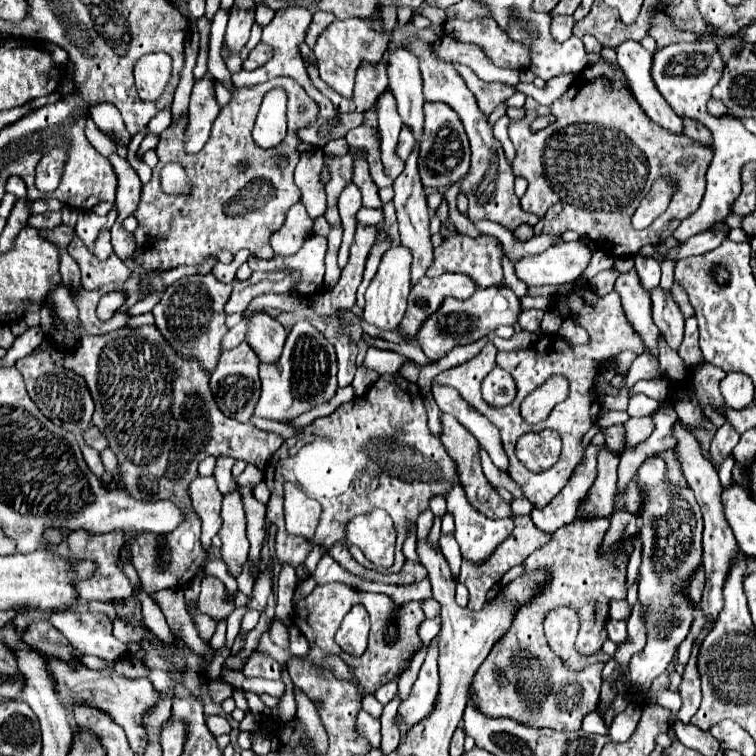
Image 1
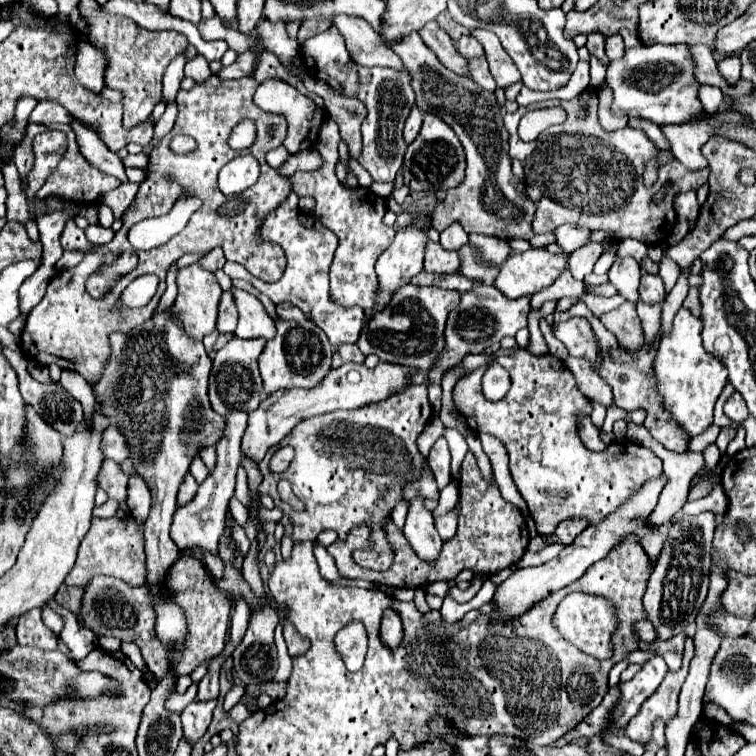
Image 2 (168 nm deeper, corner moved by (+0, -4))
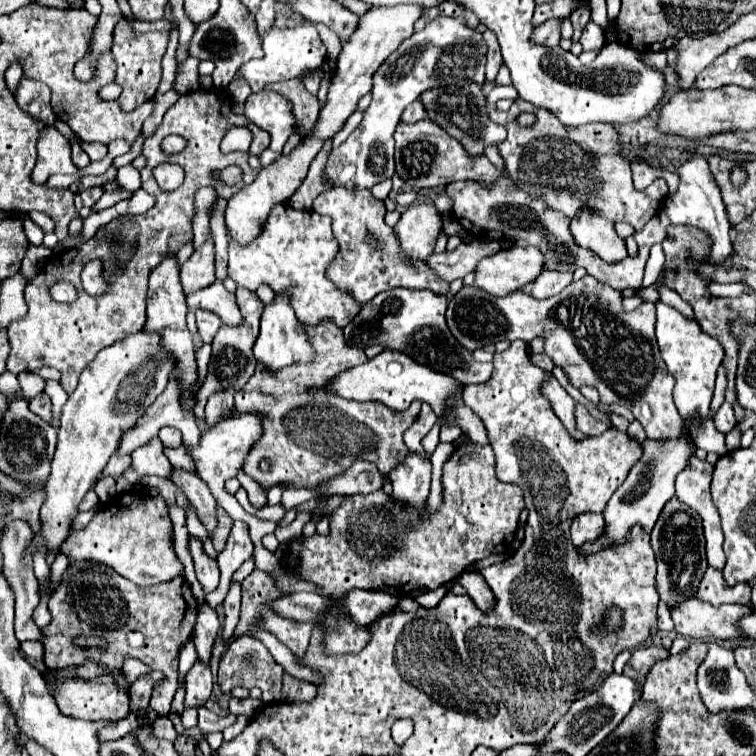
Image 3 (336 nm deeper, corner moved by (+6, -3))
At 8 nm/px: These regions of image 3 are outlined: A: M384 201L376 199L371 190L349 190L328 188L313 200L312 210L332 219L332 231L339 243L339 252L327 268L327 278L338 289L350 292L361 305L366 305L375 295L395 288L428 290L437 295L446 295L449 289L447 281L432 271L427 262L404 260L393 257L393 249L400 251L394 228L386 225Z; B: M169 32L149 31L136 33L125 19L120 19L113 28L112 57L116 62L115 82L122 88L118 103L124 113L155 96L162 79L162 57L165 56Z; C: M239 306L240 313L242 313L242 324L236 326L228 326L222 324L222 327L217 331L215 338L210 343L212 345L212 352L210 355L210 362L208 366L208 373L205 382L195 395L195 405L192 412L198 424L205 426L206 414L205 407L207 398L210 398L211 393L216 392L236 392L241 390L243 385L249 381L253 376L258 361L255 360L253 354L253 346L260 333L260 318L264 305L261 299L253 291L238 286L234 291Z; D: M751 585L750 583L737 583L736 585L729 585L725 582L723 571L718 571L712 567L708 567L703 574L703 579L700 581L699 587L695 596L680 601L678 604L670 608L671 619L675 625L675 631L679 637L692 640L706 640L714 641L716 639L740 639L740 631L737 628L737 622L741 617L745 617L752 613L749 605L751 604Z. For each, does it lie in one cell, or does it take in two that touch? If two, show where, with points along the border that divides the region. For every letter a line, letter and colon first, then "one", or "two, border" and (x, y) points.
A: one
B: one
C: one
D: two, border (693, 596), (713, 605), (739, 603), (748, 606)

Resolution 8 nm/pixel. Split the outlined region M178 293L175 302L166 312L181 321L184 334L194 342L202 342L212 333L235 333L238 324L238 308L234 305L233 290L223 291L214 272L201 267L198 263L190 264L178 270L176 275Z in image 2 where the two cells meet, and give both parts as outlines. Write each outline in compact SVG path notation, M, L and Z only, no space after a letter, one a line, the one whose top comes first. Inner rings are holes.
M198 263L190 264L178 270L176 284L176 300L166 312L181 321L184 334L194 342L202 342L208 334L217 333L218 306L224 291L219 286L215 273L205 270Z
M226 290L218 306L217 333L235 333L238 324L238 308L234 305L233 290Z

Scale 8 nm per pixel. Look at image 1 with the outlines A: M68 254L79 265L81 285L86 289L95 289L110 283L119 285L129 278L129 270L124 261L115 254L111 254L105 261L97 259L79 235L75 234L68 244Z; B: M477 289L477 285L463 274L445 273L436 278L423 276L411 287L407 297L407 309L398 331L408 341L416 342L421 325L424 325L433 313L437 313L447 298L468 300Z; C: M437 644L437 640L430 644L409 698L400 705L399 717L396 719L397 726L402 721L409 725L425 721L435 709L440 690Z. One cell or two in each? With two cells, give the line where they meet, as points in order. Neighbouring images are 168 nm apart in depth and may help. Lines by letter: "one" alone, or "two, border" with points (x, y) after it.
A: one
B: one
C: one

